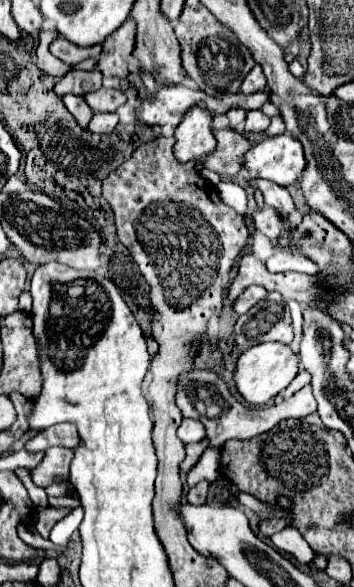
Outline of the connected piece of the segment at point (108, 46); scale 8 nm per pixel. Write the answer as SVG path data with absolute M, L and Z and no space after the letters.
M128 18L108 42L104 42L104 50L98 58L96 68L102 72L102 76L118 76L126 78L128 76L128 58L134 50L134 22Z

